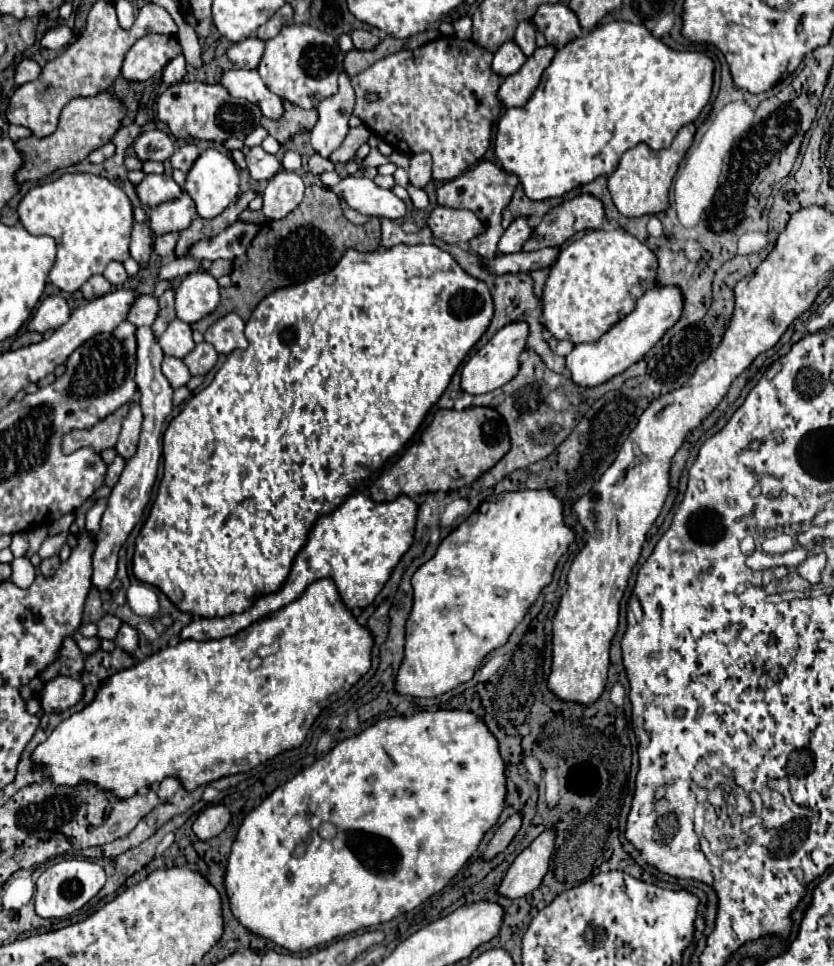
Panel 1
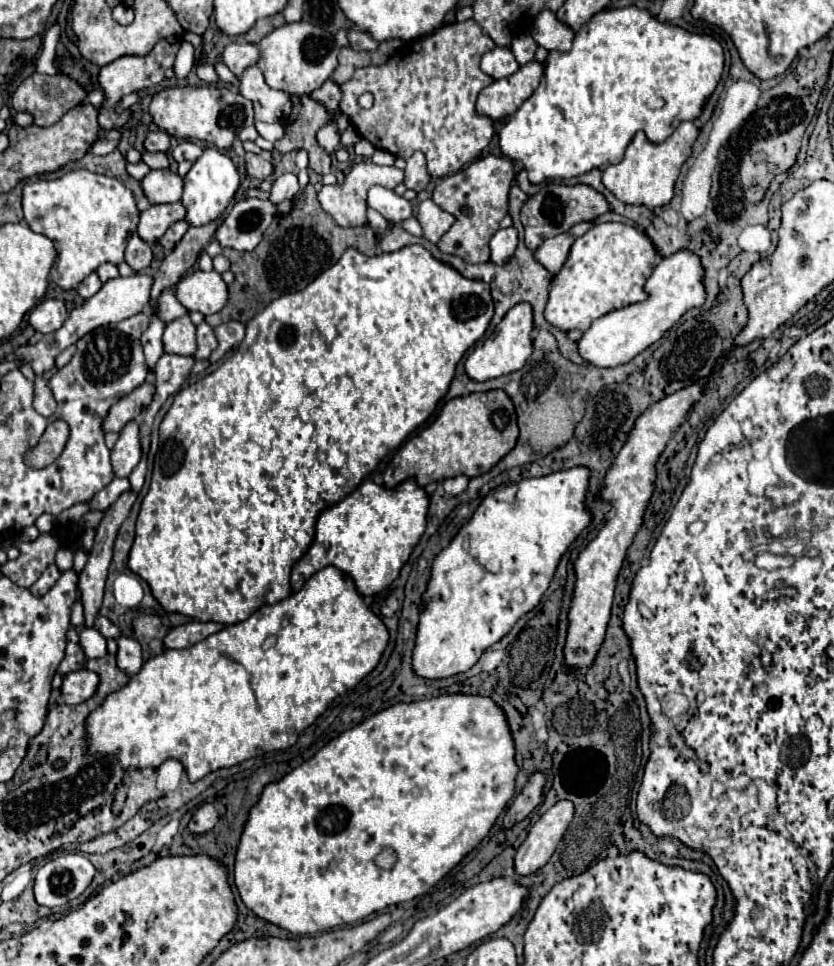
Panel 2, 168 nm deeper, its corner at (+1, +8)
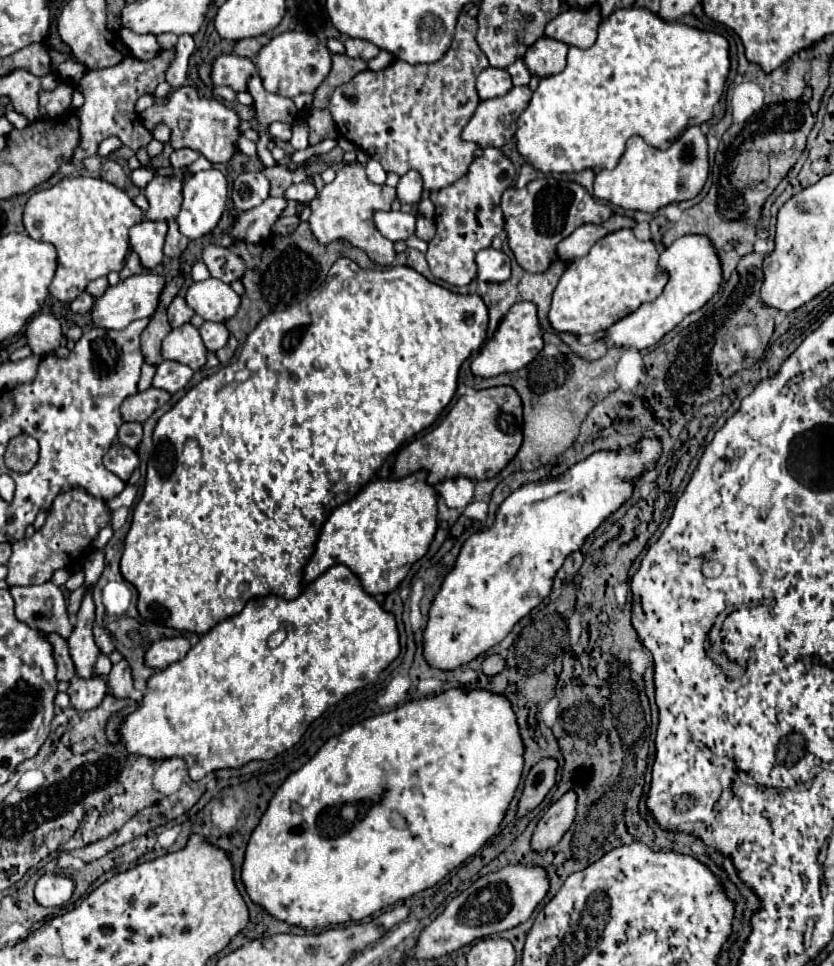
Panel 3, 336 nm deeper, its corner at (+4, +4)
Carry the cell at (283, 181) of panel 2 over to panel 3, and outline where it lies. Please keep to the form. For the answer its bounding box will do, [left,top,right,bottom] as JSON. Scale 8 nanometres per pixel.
[285,181,317,201]

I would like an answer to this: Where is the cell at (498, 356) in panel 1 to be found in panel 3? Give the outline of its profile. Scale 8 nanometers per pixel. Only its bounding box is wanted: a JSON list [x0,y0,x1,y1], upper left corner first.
[471,301,543,377]

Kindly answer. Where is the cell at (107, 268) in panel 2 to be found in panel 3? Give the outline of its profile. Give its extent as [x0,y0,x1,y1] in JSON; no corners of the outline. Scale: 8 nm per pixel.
[87,277,107,299]

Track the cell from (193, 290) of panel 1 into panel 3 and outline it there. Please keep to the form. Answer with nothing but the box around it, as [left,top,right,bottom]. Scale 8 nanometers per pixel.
[185,279,239,321]

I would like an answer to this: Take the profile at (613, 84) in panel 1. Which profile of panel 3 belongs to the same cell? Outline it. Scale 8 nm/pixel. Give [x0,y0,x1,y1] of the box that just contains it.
[517,7,729,173]

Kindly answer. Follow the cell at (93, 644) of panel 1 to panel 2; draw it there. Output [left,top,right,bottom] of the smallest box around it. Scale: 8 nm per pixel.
[80,627,106,657]

